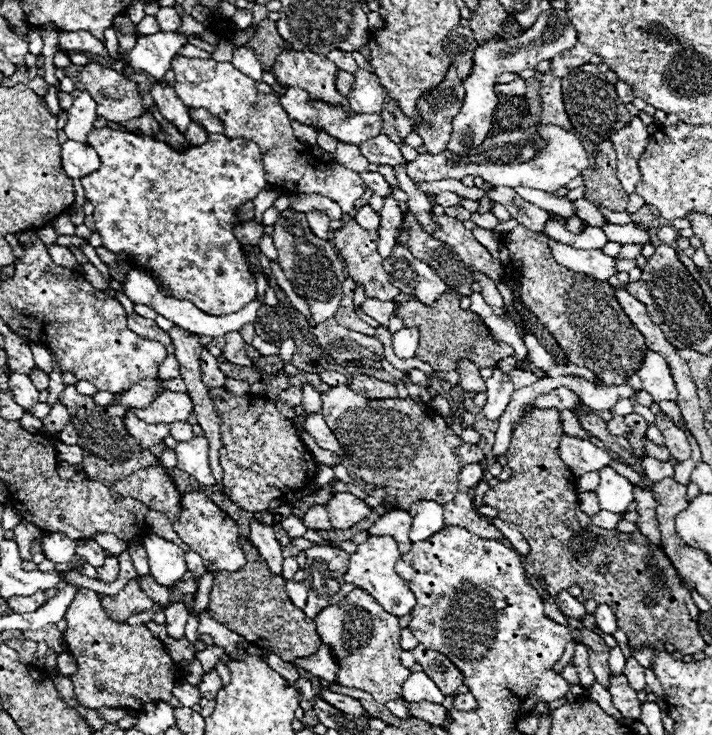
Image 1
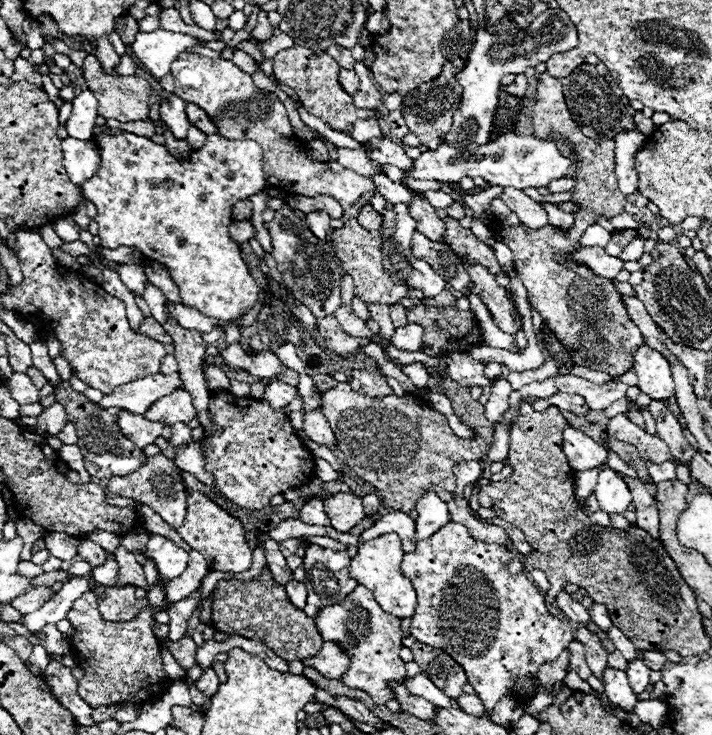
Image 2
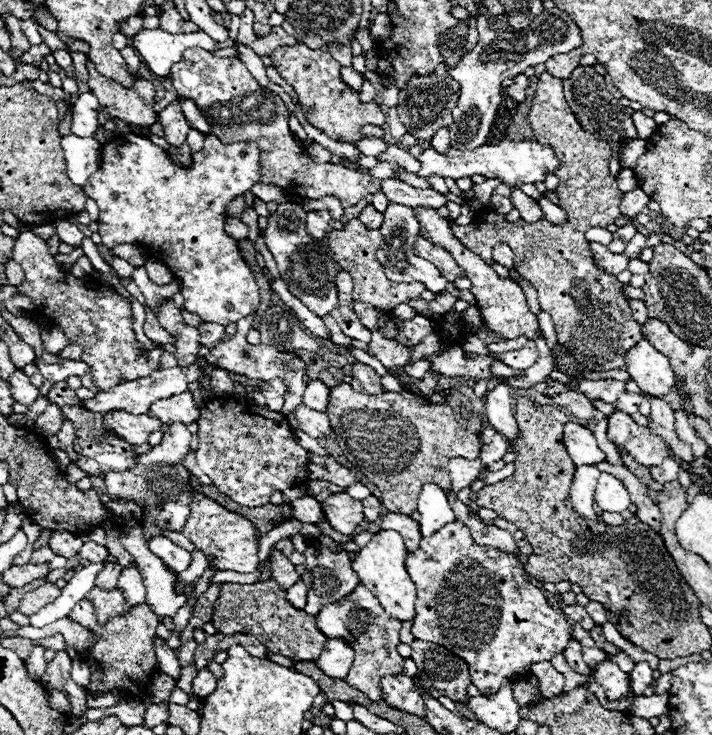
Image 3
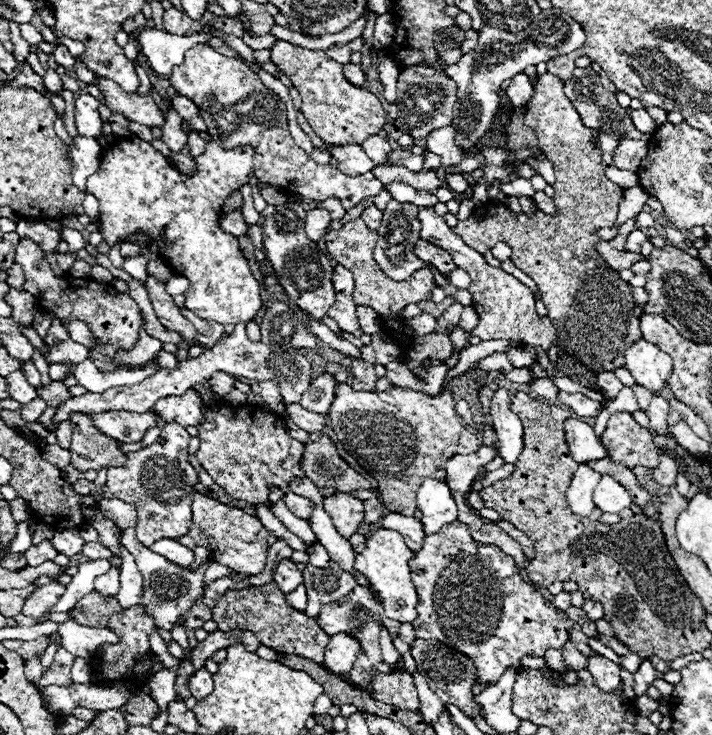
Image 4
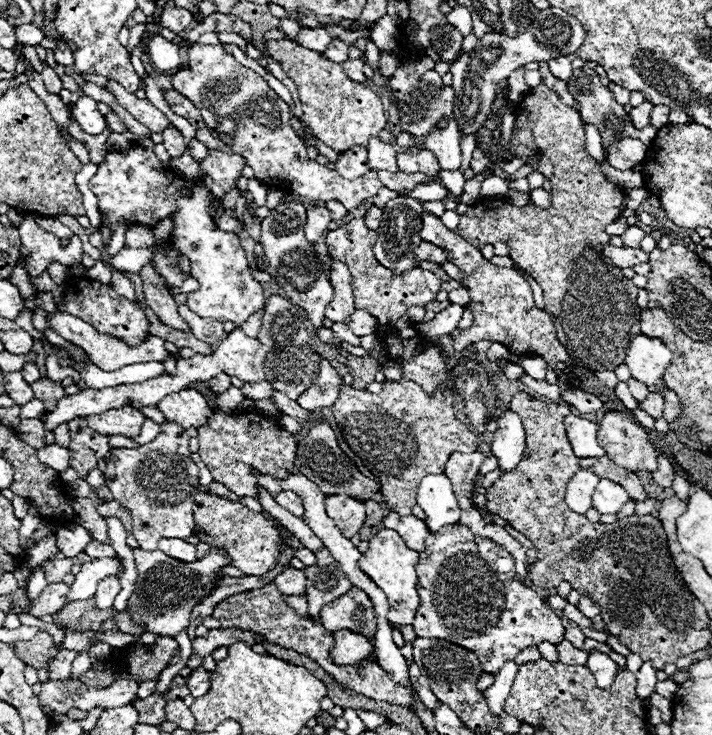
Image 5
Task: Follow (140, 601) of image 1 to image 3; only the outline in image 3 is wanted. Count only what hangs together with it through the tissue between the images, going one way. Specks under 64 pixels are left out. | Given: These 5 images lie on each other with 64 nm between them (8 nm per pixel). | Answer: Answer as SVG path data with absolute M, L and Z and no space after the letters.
M94 588L86 600L92 602L98 624L106 624L114 616L122 616L130 610L130 606L124 602L122 592L116 588L114 592L102 592L100 588Z

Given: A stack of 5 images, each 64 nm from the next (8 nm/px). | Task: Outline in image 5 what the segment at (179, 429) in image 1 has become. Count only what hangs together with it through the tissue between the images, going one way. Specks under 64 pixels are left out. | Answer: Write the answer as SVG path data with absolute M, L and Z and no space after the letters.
M164 420L164 424L160 424L160 434L150 442L150 444L144 444L138 446L138 448L112 448L106 456L106 484L114 496L114 500L120 502L122 508L130 510L130 516L132 516L132 536L138 540L140 548L142 550L156 550L158 548L158 540L160 538L170 538L170 536L178 536L178 538L188 538L192 532L194 532L194 492L198 492L198 466L192 462L190 458L190 450L188 450L188 434L182 426L174 424L174 422L168 422Z

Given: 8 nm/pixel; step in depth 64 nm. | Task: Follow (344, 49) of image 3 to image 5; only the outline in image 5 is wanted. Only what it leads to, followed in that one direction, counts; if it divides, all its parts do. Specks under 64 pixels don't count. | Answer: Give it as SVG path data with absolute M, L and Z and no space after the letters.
M334 38L334 40L328 44L328 48L324 50L324 54L326 54L328 60L342 64L342 62L348 60L348 46L346 46L342 40Z

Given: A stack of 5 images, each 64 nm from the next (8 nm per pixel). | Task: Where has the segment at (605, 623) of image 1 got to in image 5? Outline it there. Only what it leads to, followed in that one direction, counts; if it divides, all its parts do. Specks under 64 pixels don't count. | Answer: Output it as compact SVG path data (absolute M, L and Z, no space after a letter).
M580 598L580 602L578 602L578 610L586 616L586 618L594 618L594 616L598 616L600 612L598 612L598 604L594 604L590 598Z

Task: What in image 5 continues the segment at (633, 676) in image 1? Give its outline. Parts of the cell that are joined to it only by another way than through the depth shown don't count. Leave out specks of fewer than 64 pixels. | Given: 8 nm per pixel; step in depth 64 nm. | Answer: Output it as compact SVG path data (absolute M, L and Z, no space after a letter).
M644 662L642 668L636 672L636 680L638 680L638 686L636 686L636 696L642 698L642 700L650 700L650 694L656 690L656 670L652 668L650 662Z

